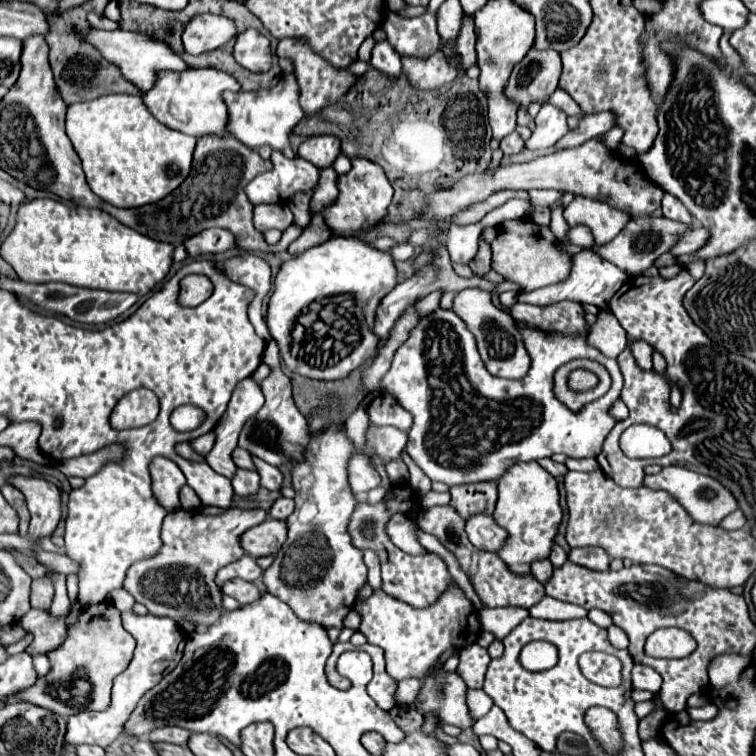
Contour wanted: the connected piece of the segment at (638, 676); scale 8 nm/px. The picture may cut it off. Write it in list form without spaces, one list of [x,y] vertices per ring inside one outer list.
[[[635,664],[635,668],[633,668],[633,688],[649,690],[649,692],[657,694],[659,688],[661,688],[661,676],[657,672],[653,672],[649,666]]]

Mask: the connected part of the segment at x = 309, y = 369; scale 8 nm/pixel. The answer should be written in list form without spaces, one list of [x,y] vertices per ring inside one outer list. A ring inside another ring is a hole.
[[[355,236],[329,238],[321,246],[313,246],[307,252],[289,258],[279,268],[275,278],[275,290],[269,300],[267,326],[277,340],[281,358],[295,374],[317,380],[341,380],[353,370],[367,364],[379,346],[379,336],[373,332],[375,310],[385,294],[397,286],[397,268],[389,252],[373,248],[369,242]]]

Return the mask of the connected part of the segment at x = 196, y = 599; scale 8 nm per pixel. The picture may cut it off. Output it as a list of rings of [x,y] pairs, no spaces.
[[[227,508],[219,516],[205,516],[197,510],[177,510],[163,518],[163,548],[153,560],[131,564],[123,588],[141,602],[153,616],[169,616],[177,624],[191,622],[195,630],[207,628],[223,616],[223,592],[215,584],[217,572],[243,558],[241,534],[265,520],[263,510]]]

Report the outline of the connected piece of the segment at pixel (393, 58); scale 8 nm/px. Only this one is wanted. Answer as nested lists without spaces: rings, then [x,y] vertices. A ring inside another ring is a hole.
[[[381,40],[375,44],[371,64],[373,64],[373,68],[385,72],[387,76],[401,74],[401,56],[393,50],[393,46],[387,40]]]

